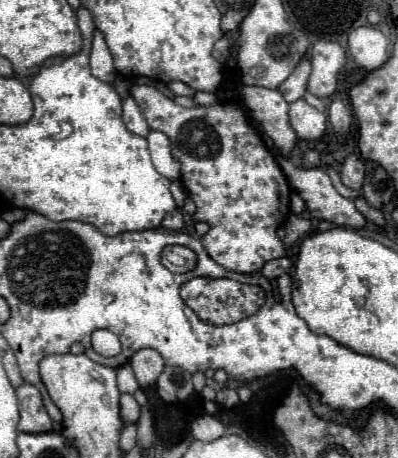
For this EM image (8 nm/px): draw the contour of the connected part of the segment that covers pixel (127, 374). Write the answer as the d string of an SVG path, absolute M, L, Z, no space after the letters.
M128 363L122 365L122 367L118 367L116 371L118 371L118 389L122 393L134 393L140 387L138 381L136 381L136 377L134 377L134 371L132 371L132 367Z

